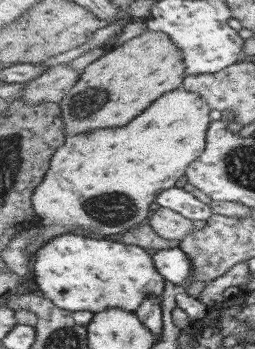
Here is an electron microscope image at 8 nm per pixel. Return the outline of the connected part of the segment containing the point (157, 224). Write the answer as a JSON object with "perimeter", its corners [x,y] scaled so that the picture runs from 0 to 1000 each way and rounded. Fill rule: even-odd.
{"perimeter":[[[620,596],[584,639],[631,682],[706,693],[769,662],[761,630],[667,596]]]}

